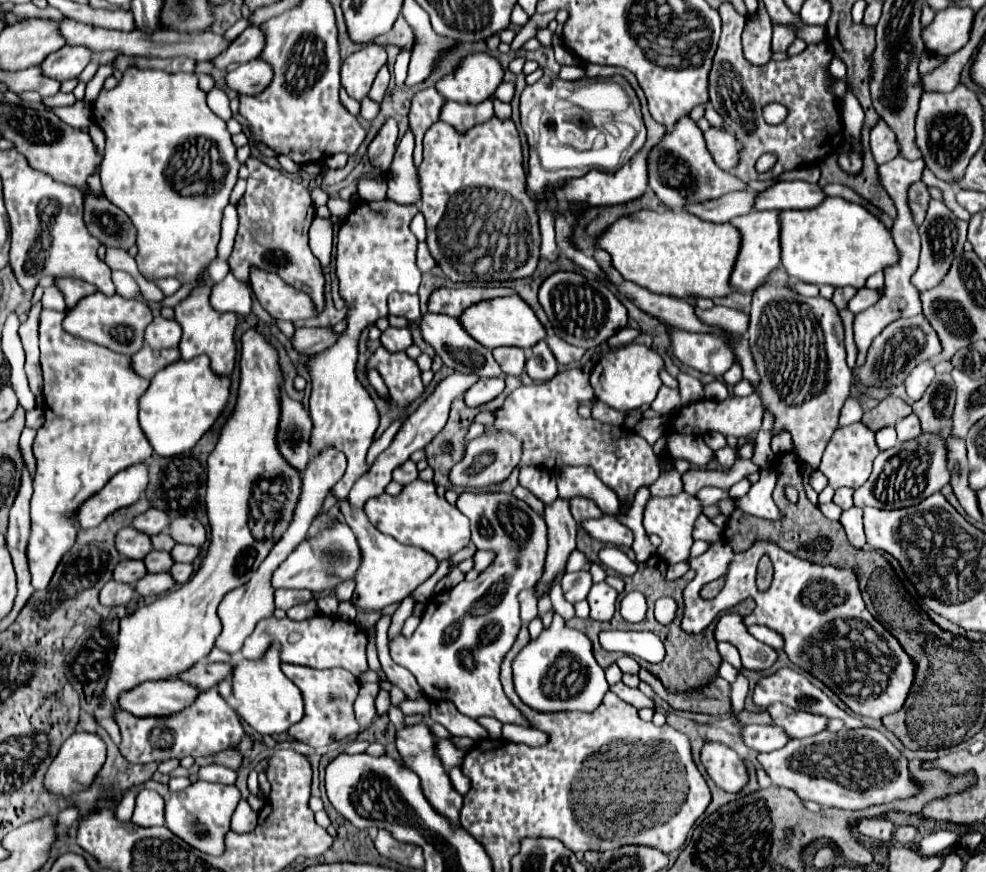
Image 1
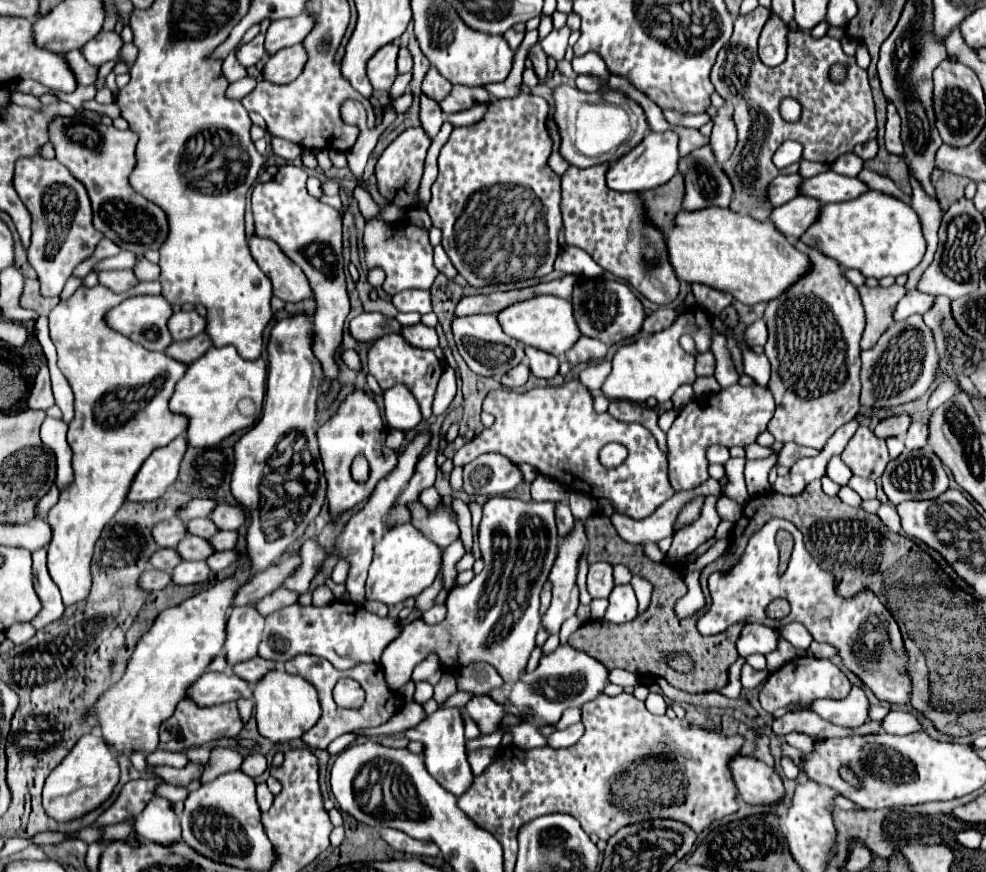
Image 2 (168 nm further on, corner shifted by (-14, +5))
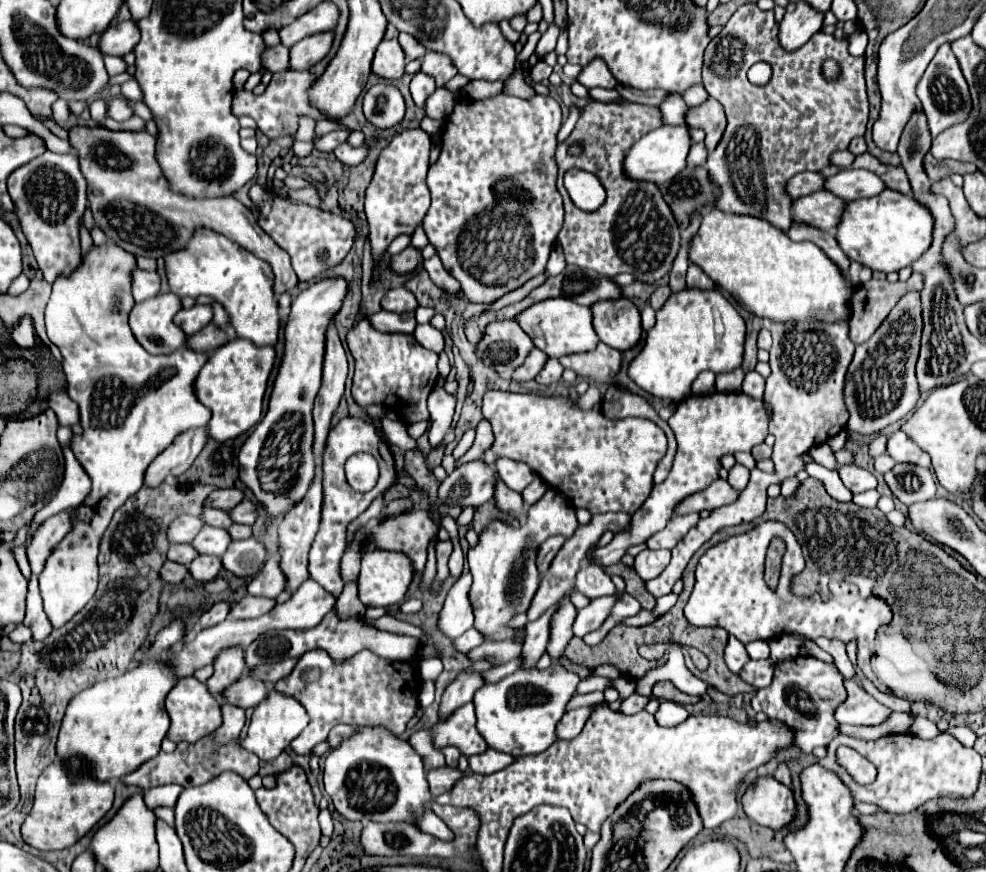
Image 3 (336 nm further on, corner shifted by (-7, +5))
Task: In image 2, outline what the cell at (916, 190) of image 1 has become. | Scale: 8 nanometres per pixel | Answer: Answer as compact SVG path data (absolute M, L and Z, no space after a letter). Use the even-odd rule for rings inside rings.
M933 170L931 182L935 186L937 202L943 210L947 210L959 198L963 198L963 190L969 184L967 178L959 178L955 174L947 174L947 172L941 172L941 170Z

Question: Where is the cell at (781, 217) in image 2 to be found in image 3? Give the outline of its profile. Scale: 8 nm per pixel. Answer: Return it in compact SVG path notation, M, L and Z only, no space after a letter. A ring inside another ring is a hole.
M820 190L794 200L792 214L796 222L808 222L810 226L834 234L844 214L844 208L846 208L846 200L838 198L828 190Z

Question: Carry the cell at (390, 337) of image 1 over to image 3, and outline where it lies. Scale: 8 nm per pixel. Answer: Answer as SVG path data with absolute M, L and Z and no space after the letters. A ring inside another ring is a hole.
M418 324L416 330L414 330L414 336L424 348L428 348L432 352L442 352L444 350L444 336L432 324Z

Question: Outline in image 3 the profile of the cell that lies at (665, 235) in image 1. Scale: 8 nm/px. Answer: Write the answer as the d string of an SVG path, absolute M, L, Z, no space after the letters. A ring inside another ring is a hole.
M710 210L702 216L698 234L690 242L690 260L698 264L720 288L728 290L748 312L768 318L772 322L838 322L848 318L848 302L852 300L854 286L846 274L812 242L792 242L780 228L768 220L728 214L722 210Z

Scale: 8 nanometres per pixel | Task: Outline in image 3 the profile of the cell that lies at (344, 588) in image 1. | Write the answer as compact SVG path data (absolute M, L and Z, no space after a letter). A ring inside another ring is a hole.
M274 554L266 560L262 570L248 584L248 594L276 598L284 588L286 588L286 578L278 566L278 554Z

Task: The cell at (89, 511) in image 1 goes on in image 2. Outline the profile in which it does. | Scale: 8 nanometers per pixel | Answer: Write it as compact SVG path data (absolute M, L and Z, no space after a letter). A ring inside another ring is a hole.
M183 436L175 438L171 444L153 450L153 454L143 462L131 488L127 492L127 502L147 502L163 496L167 486L171 486L179 472L179 462L187 442Z

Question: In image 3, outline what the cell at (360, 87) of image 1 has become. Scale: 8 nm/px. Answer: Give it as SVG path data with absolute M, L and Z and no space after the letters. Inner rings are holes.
M396 38L382 40L376 50L374 62L372 62L372 72L378 74L380 78L396 80L396 78L404 76L406 64L408 64L408 60L406 60L406 54L404 54L402 46L398 44L398 40Z

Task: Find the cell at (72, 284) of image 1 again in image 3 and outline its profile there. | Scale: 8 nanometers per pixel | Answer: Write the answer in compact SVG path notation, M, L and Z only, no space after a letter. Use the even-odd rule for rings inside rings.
M136 270L132 274L132 294L136 302L144 302L148 298L154 298L160 294L160 284L162 278L158 272L148 272L148 270Z

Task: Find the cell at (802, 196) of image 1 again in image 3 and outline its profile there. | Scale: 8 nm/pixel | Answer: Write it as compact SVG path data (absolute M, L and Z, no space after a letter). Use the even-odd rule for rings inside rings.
M844 170L826 180L826 190L838 194L844 200L860 200L880 194L886 188L882 178L870 170Z

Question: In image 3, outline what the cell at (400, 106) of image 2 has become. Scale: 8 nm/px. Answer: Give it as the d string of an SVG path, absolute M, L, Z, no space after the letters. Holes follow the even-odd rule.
M378 83L364 96L364 114L376 128L392 128L402 122L406 111L404 98L399 90Z

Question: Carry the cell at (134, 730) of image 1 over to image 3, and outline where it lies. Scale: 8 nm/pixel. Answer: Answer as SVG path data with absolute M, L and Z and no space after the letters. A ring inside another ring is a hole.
M194 676L180 678L174 684L174 688L166 696L166 710L172 722L168 730L168 738L172 742L198 742L200 738L204 738L204 734L212 734L212 730L216 730L222 724L220 704L214 698L210 698L206 684L202 684Z

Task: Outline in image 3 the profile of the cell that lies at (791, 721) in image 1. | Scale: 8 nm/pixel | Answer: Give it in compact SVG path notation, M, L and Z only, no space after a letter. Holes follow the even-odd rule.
M846 680L844 686L848 690L848 698L844 704L838 706L834 714L840 724L878 726L888 720L892 710L880 704L876 698L872 698L856 680Z

